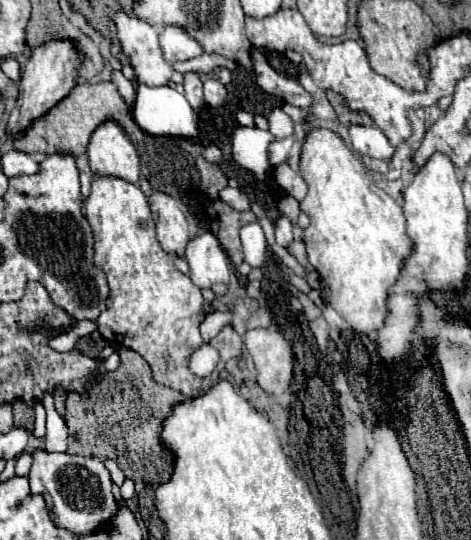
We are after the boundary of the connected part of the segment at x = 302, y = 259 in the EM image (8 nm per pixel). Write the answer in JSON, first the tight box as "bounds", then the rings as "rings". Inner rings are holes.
{"bounds":[286,242,310,268],"rings":[[[290,242],[290,246],[286,248],[300,264],[304,264],[304,266],[308,266],[310,268],[310,264],[306,262],[306,252],[304,252],[304,244],[302,242]]]}

